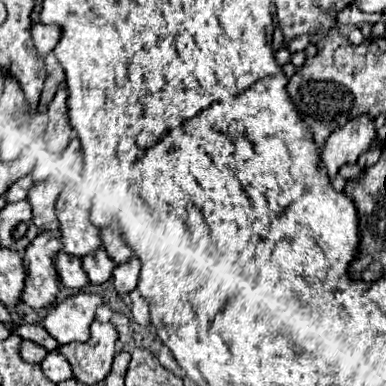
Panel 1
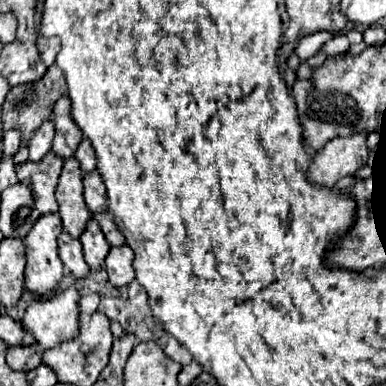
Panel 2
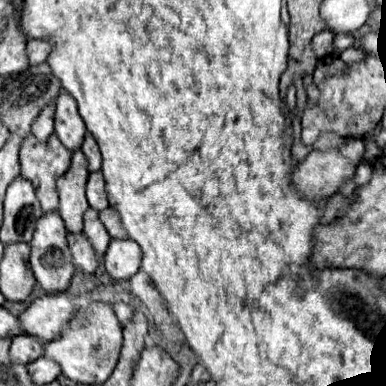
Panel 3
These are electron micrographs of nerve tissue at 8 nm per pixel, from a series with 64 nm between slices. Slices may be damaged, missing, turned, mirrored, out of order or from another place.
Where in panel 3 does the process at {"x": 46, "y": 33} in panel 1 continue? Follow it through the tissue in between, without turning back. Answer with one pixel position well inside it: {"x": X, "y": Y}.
{"x": 37, "y": 49}

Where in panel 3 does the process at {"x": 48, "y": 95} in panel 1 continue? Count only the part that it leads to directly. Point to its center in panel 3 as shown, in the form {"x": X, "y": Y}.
{"x": 21, "y": 94}

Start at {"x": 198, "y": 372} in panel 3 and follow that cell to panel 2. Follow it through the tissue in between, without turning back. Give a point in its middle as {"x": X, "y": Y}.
{"x": 190, "y": 372}

